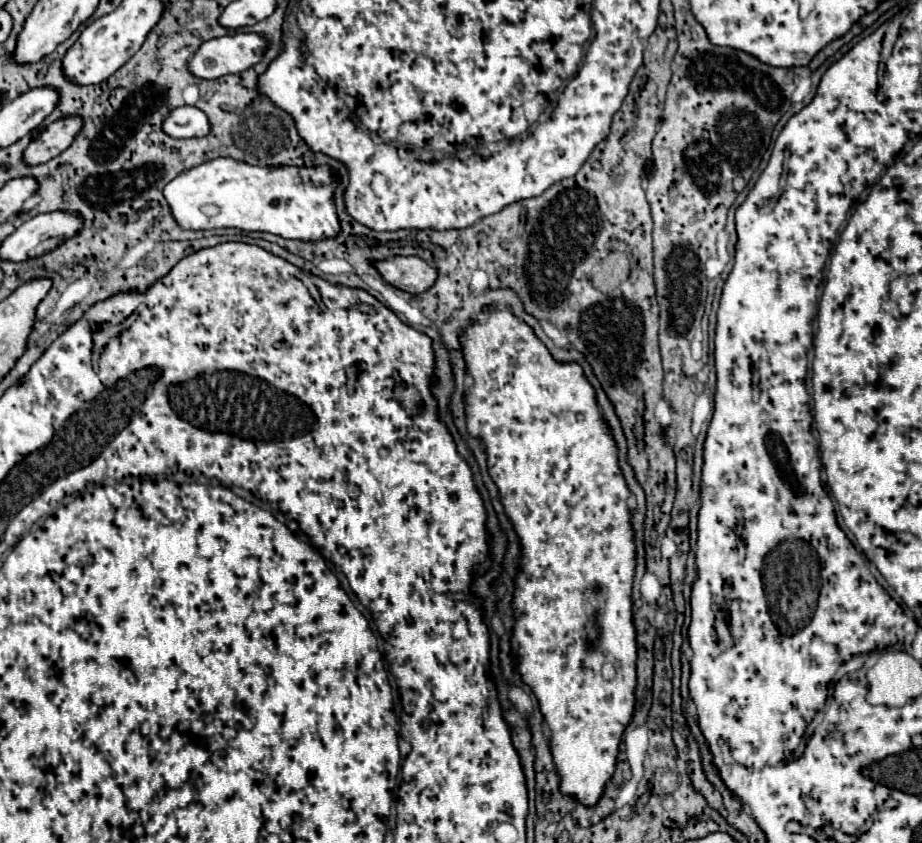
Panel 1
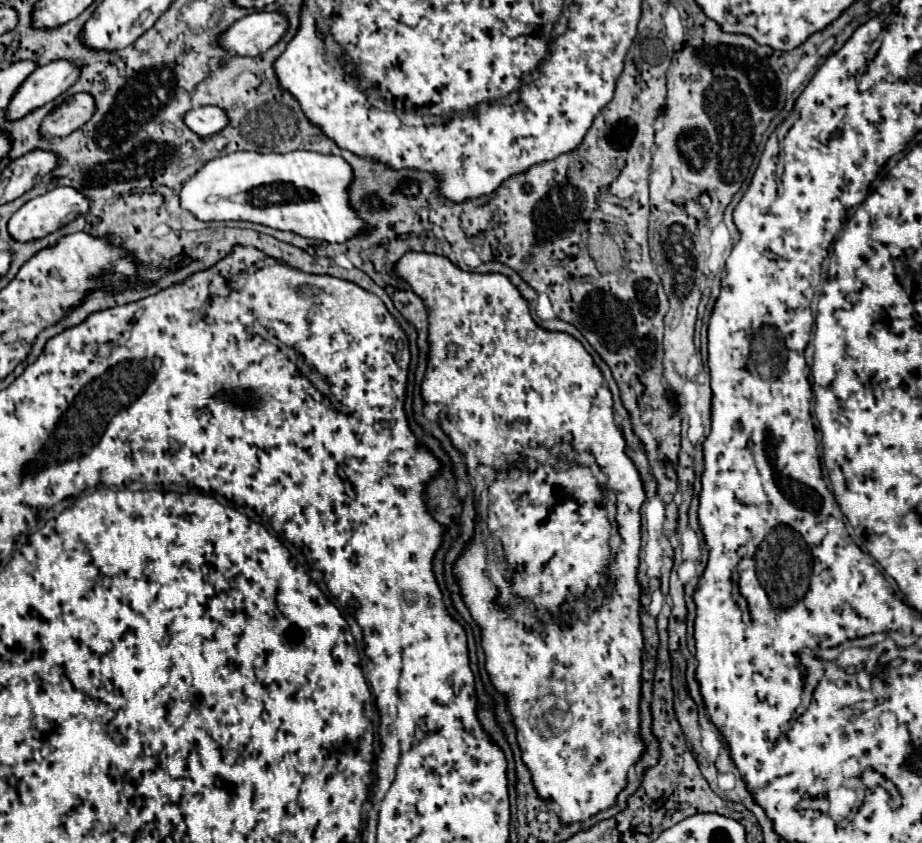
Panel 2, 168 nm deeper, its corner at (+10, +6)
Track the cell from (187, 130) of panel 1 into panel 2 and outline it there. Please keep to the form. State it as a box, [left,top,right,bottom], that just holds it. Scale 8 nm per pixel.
[186,106,228,136]

